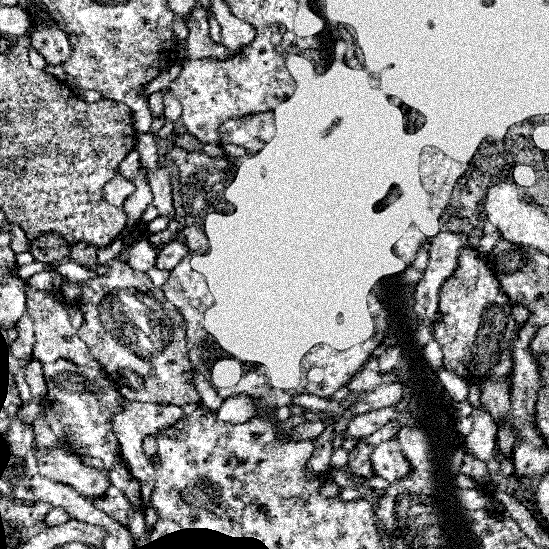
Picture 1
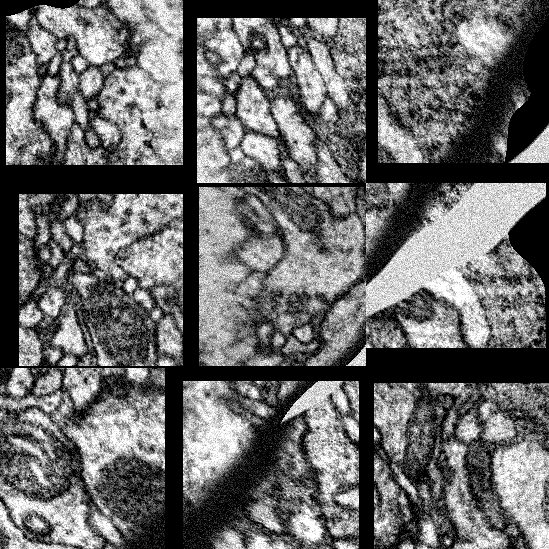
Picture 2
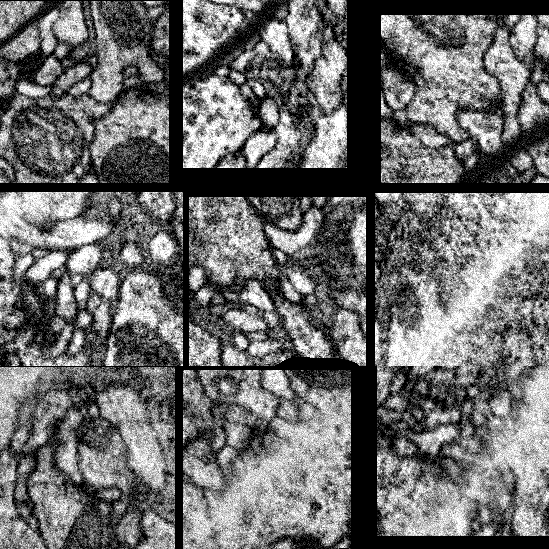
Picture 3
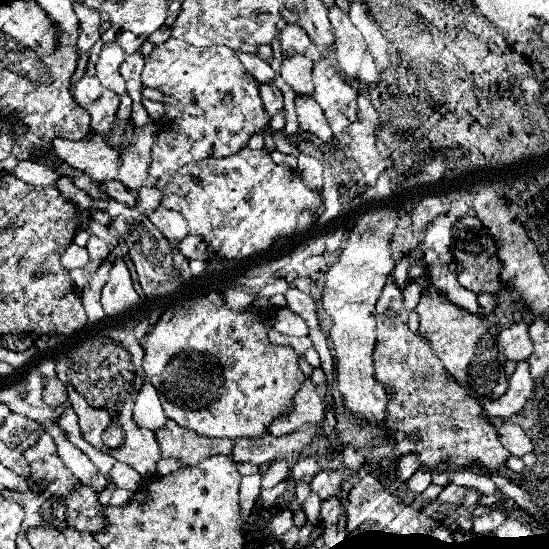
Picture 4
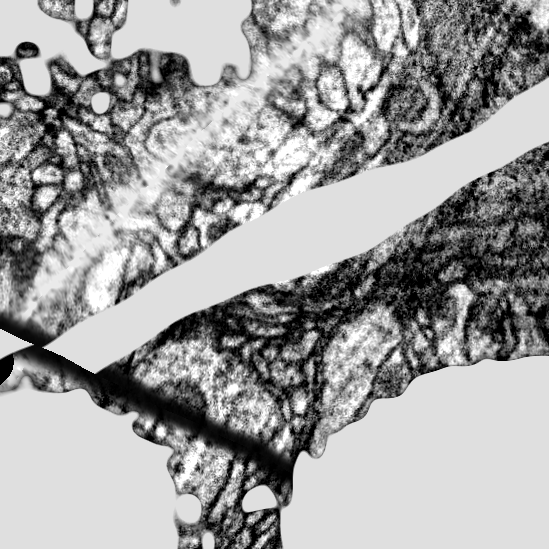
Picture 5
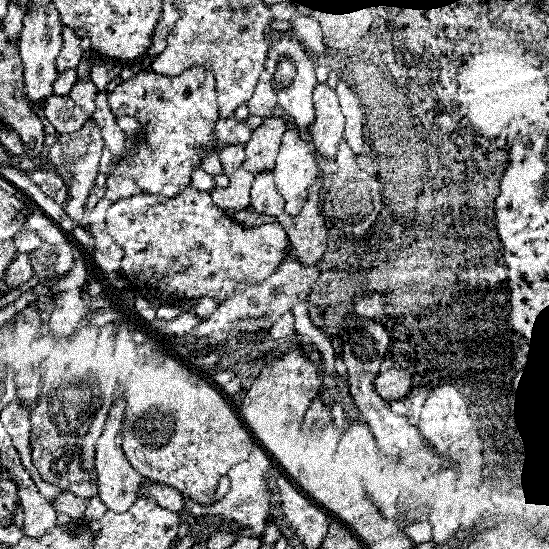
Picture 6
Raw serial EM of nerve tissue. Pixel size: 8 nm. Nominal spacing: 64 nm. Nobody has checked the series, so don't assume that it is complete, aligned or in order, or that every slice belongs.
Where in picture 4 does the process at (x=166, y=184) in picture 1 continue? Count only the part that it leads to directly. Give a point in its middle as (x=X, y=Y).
(x=119, y=300)

